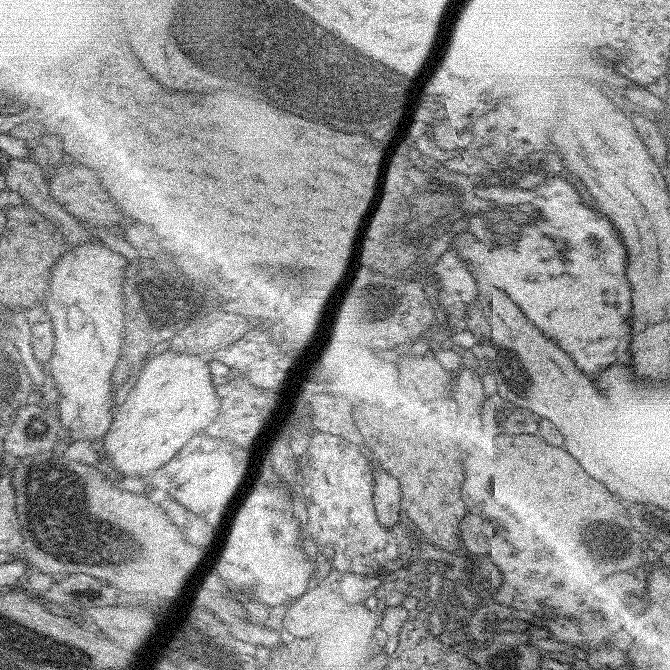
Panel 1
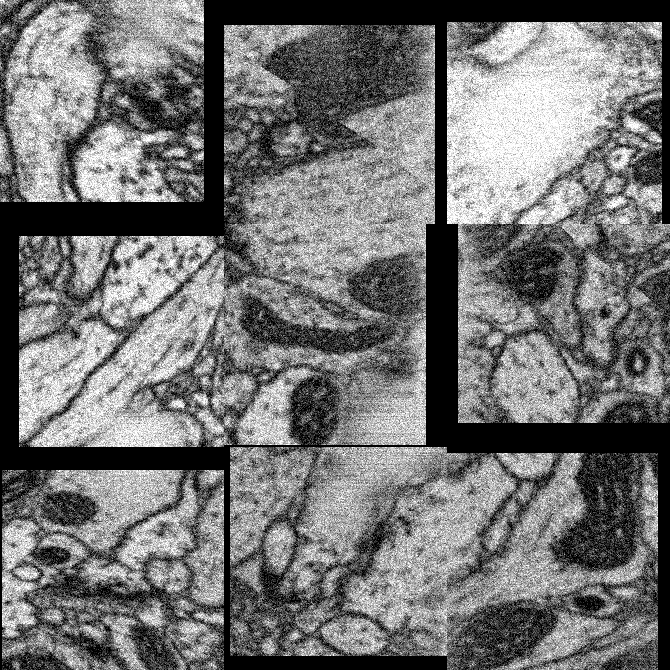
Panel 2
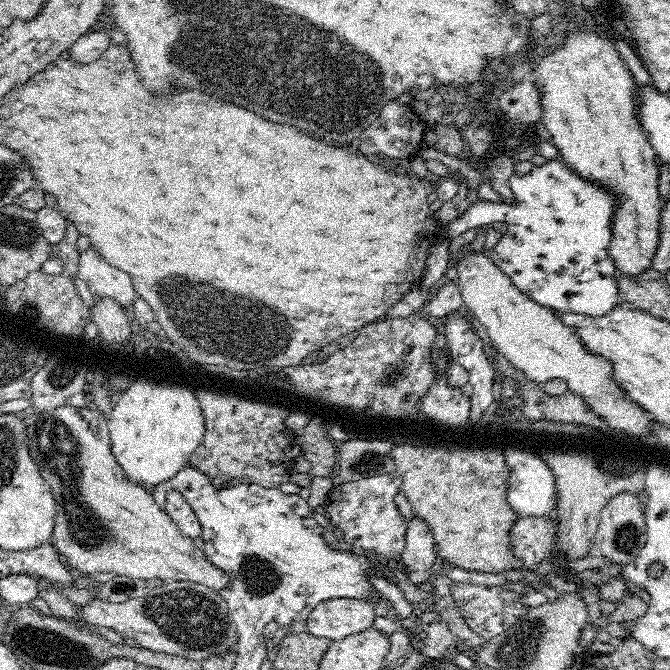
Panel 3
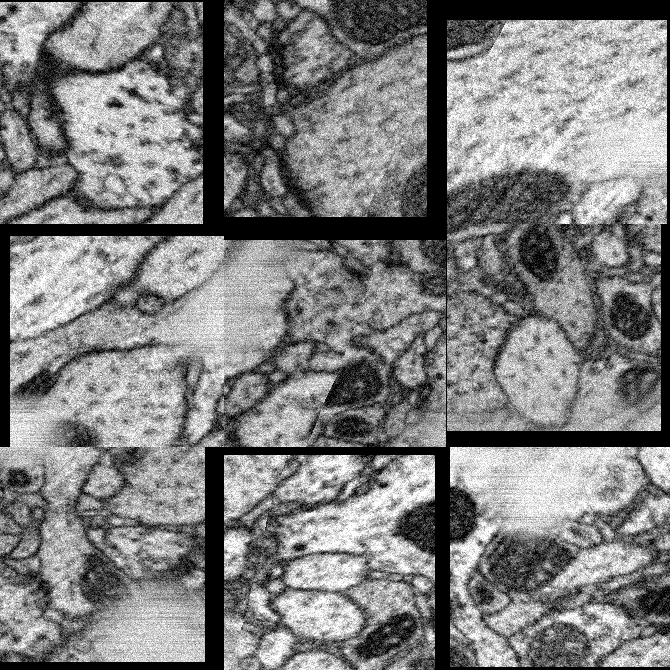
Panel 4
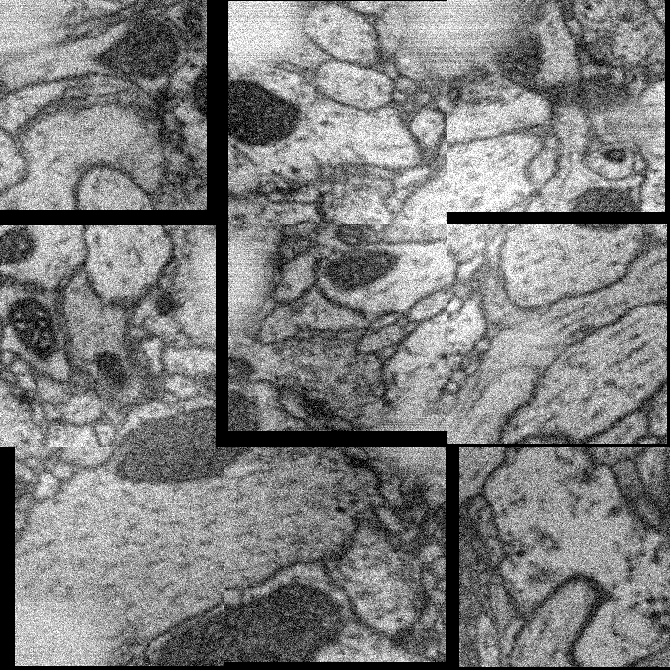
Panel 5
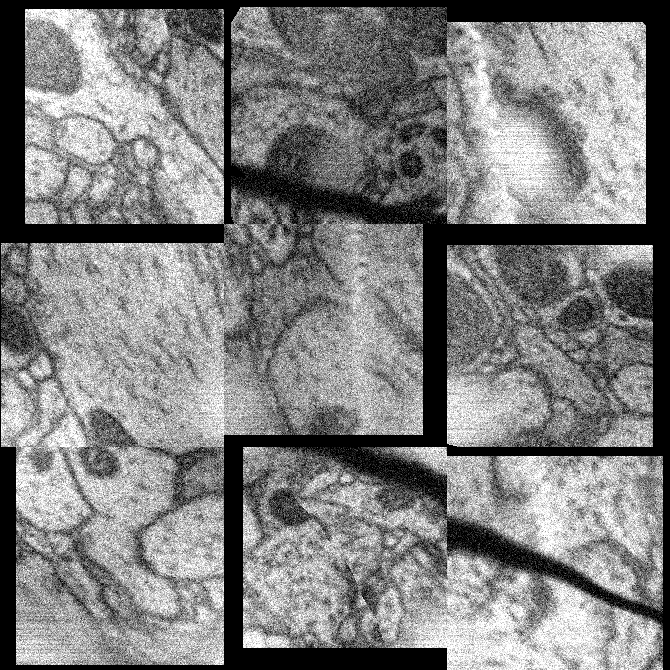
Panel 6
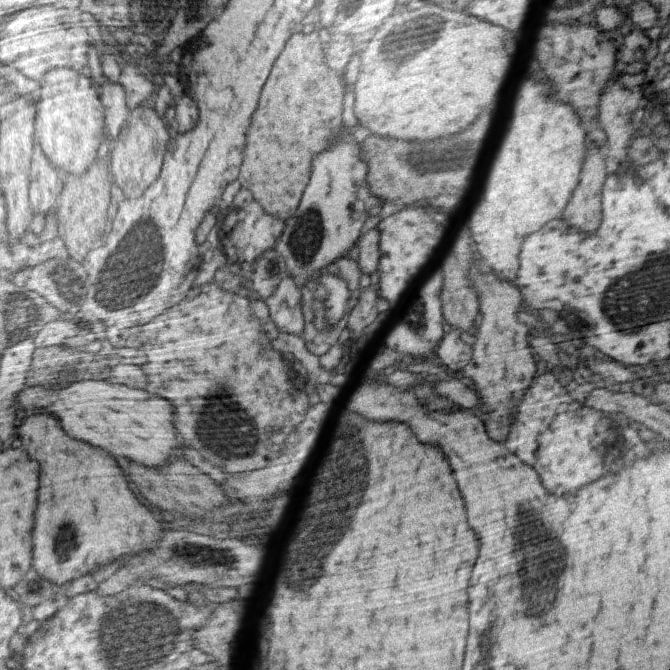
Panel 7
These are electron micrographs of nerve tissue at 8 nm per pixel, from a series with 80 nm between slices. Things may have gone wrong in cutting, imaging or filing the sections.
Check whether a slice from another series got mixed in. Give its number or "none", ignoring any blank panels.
none

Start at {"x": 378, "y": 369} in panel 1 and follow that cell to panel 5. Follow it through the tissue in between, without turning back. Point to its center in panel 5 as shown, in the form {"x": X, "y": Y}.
{"x": 387, "y": 278}

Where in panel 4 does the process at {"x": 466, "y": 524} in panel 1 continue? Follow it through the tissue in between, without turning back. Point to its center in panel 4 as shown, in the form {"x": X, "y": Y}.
{"x": 103, "y": 482}

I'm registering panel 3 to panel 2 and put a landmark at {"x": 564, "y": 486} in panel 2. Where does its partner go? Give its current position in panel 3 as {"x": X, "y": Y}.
{"x": 117, "y": 479}

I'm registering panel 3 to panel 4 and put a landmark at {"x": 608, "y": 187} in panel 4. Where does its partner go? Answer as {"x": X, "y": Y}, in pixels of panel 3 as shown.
{"x": 108, "y": 272}

